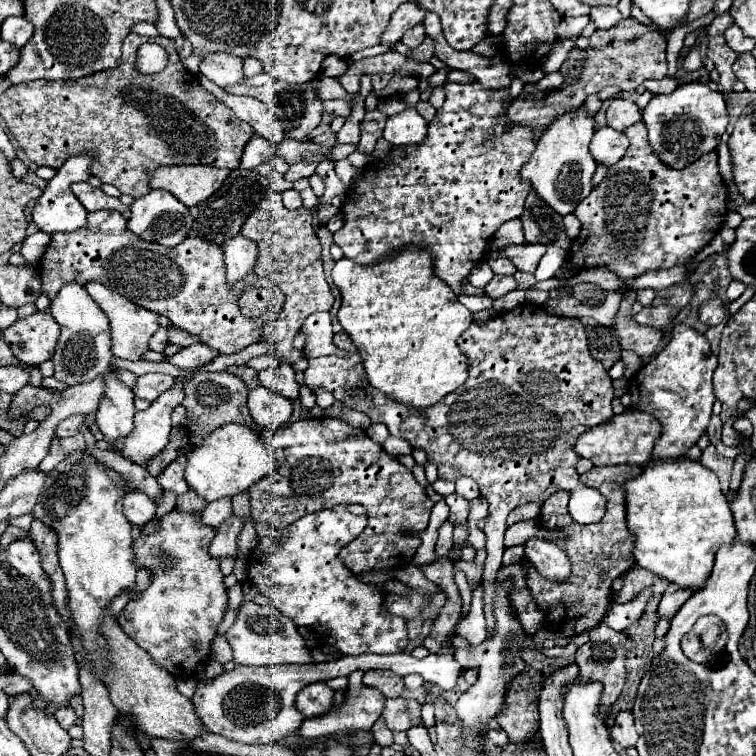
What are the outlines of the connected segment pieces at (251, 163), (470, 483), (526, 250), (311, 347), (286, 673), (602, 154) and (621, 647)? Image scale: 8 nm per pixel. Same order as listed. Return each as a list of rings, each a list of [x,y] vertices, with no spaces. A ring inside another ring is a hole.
[[[253,135],[251,141],[245,145],[243,157],[241,157],[241,167],[243,169],[253,169],[265,161],[269,161],[275,155],[275,147],[263,137],[263,135]]]
[[[459,477],[457,481],[455,481],[455,485],[457,485],[457,495],[461,495],[461,497],[465,497],[465,499],[475,499],[475,497],[479,497],[479,487],[477,487],[477,483],[471,479],[471,477]]]
[[[491,237],[487,241],[487,255],[489,257],[503,255],[503,257],[511,259],[513,265],[519,271],[525,271],[525,273],[535,273],[537,263],[543,257],[543,253],[545,253],[545,245],[541,245],[541,243],[523,243],[523,245],[503,245],[503,247],[499,247],[495,237]]]
[[[315,313],[315,315],[309,315],[301,329],[303,329],[303,333],[307,335],[307,347],[305,347],[307,359],[321,357],[321,355],[347,357],[347,353],[338,349],[335,343],[333,343],[331,315],[329,315],[329,313]]]
[[[449,649],[449,653],[431,653],[425,659],[415,659],[407,653],[395,653],[395,655],[357,655],[357,657],[339,657],[337,661],[329,661],[329,663],[307,663],[307,665],[275,665],[275,667],[243,667],[237,665],[233,671],[225,671],[219,677],[199,683],[195,689],[195,695],[191,697],[193,705],[195,705],[195,713],[201,717],[203,725],[209,727],[211,733],[223,735],[225,739],[231,741],[239,741],[239,743],[249,743],[249,745],[267,745],[267,743],[275,743],[283,737],[289,737],[291,733],[295,733],[303,721],[303,715],[295,713],[295,697],[297,693],[311,685],[311,683],[325,683],[329,679],[335,677],[347,677],[353,671],[369,671],[369,669],[391,669],[393,673],[405,677],[407,673],[419,673],[425,681],[441,687],[441,691],[451,691],[457,685],[457,679],[461,675],[461,665],[455,661],[453,657],[453,649]]]
[[[601,127],[599,131],[595,131],[589,149],[591,155],[597,159],[597,163],[613,165],[615,161],[619,161],[619,157],[625,155],[627,147],[629,147],[629,139],[625,133],[613,131],[611,127]]]
[[[599,623],[595,629],[589,631],[591,639],[581,645],[575,653],[575,663],[579,665],[579,675],[583,675],[583,679],[595,679],[603,683],[603,699],[601,699],[601,707],[603,707],[603,719],[607,717],[607,707],[611,707],[615,703],[615,699],[619,697],[623,683],[625,683],[625,659],[627,653],[633,649],[633,641],[629,639],[629,635],[623,631],[611,631],[605,623]]]

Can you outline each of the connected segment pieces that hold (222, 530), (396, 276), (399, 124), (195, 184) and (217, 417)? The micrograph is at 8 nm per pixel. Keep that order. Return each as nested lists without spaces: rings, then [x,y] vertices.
[[[235,515],[231,519],[227,519],[227,523],[217,529],[217,533],[211,541],[211,547],[209,547],[209,555],[213,559],[225,559],[225,557],[237,559],[239,557],[237,535],[239,535],[241,527],[243,527],[243,521],[237,519]]]
[[[405,247],[401,255],[371,267],[361,267],[343,257],[335,263],[331,277],[343,297],[337,321],[359,349],[367,379],[375,389],[411,409],[427,409],[465,383],[469,365],[457,347],[457,339],[469,329],[473,317],[471,311],[459,303],[453,289],[433,275],[431,257],[427,253],[417,247]]]
[[[405,109],[397,115],[387,117],[383,139],[387,139],[393,147],[419,145],[423,143],[425,137],[427,137],[427,121],[415,109]]]
[[[171,165],[155,171],[151,187],[171,191],[181,203],[193,207],[213,195],[227,175],[229,169],[215,169],[213,165]]]
[[[217,371],[217,373],[195,373],[191,383],[187,383],[185,387],[185,401],[183,407],[187,409],[187,433],[191,439],[191,445],[201,445],[205,441],[205,437],[227,425],[227,423],[239,423],[239,425],[253,425],[253,417],[249,413],[247,407],[247,387],[243,385],[241,379],[237,379],[235,375],[227,373],[227,371]]]

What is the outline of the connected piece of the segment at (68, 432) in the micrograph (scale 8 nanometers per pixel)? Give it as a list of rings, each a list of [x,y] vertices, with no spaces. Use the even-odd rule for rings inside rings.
[[[71,415],[71,417],[67,417],[65,421],[59,423],[59,427],[57,427],[55,433],[59,437],[73,437],[73,435],[77,435],[79,427],[85,425],[85,423],[87,423],[87,417],[85,415]]]

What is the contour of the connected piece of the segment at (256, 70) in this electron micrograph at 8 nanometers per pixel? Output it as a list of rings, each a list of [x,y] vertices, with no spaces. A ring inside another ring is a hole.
[[[247,57],[247,59],[243,61],[243,71],[245,71],[247,77],[255,77],[255,75],[259,75],[259,73],[263,71],[261,61],[257,61],[257,59],[253,59],[253,57]]]

